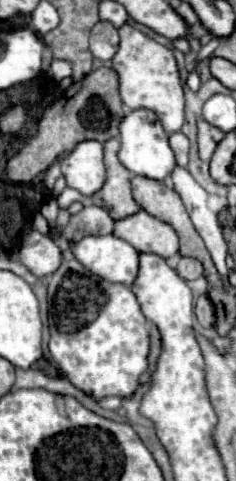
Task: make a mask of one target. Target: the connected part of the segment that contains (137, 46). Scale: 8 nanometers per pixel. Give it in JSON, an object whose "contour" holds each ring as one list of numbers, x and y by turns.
{"contour":[[122,25,120,47,112,63,114,63,114,71,120,75,120,95,124,105,130,111,134,109,154,111,160,117,166,133,180,131,184,123,184,91,180,85,180,75,172,51,156,43,154,39,146,37,132,25]]}

